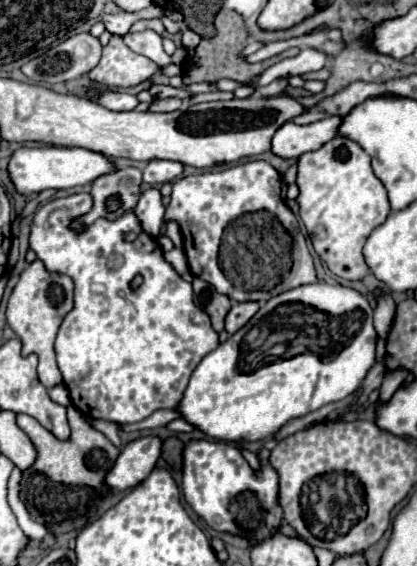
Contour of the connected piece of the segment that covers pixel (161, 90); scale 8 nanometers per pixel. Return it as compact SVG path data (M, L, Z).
M152 85L150 93L154 97L180 97L180 99L190 99L194 97L192 91L182 89L182 87L172 87L172 85Z

